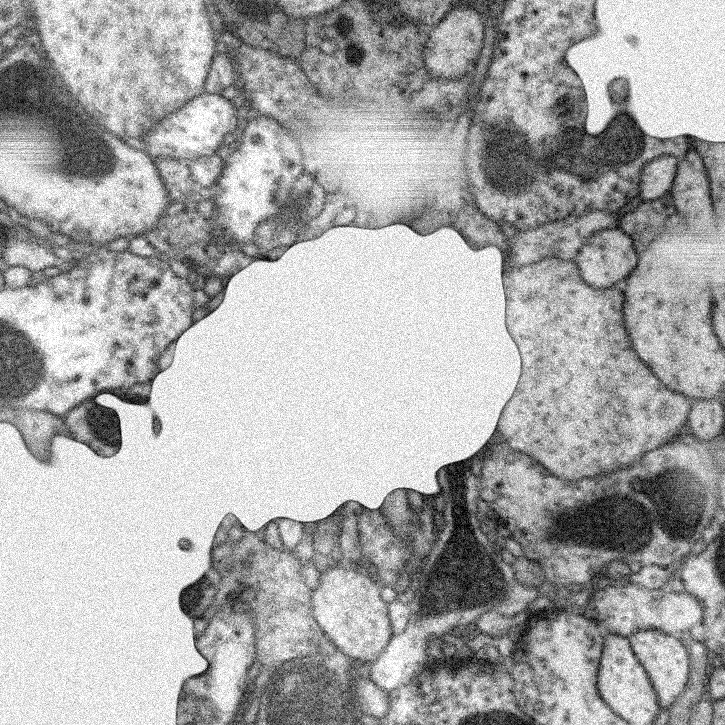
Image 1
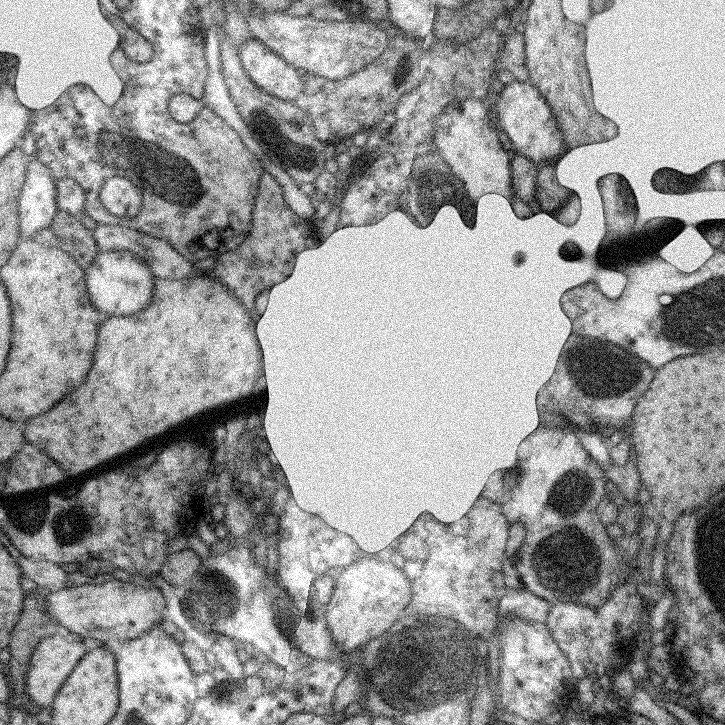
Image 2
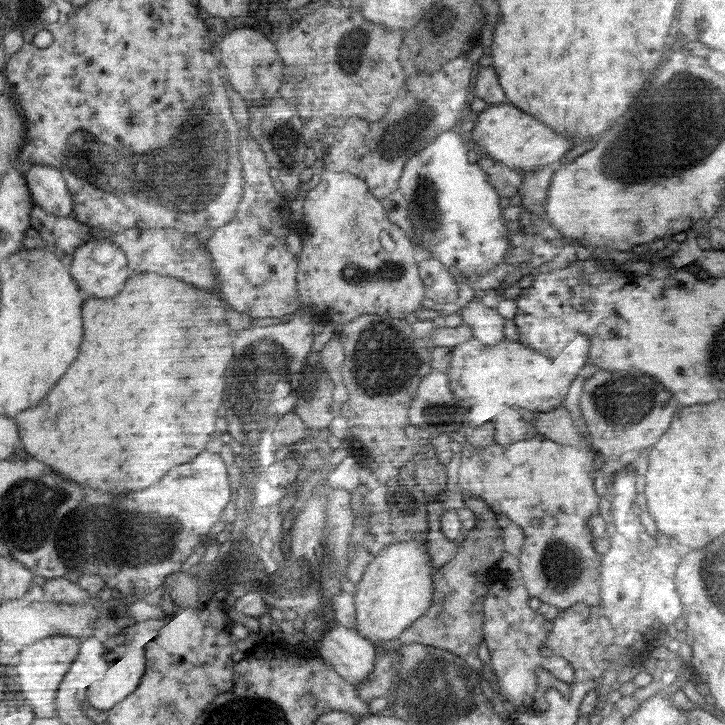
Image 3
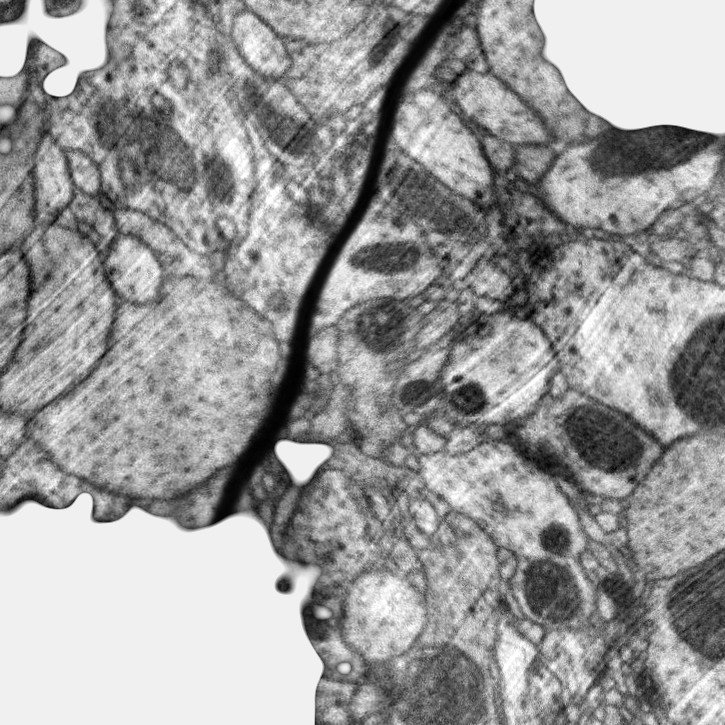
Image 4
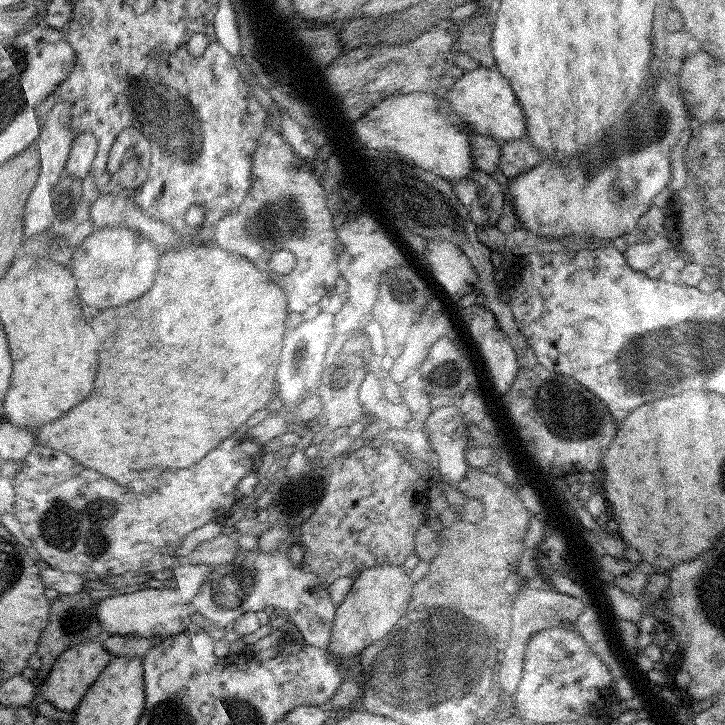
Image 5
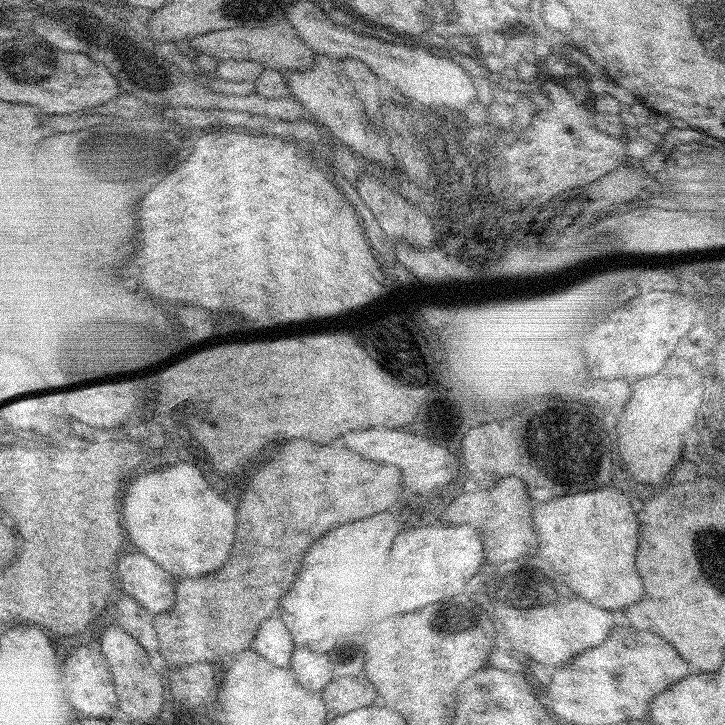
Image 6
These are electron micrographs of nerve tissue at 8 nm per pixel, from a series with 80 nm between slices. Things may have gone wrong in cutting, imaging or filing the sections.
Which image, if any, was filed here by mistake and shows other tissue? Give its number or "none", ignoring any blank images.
6

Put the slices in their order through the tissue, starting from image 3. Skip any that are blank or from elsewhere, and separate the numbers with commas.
3, 1, 4, 2, 5

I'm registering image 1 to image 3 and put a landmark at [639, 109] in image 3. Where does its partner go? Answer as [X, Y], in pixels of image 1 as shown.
[68, 97]

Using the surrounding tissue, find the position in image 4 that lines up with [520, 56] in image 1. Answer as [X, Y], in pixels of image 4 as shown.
[198, 59]

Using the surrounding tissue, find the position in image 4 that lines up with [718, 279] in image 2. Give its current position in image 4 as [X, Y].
[716, 324]

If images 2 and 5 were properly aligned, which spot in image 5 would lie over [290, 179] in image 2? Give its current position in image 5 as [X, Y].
[292, 120]

